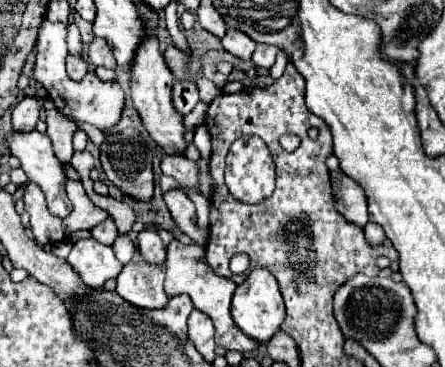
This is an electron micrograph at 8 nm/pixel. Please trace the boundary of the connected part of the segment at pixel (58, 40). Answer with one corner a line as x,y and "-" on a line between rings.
48,19
42,21
42,29
38,33
38,55
34,65
36,81
48,91
48,97
54,101
56,109
74,121
90,123
98,129
110,129
120,121
124,109
124,91
116,81
102,81
96,73
88,73
82,81
72,81
66,73
66,27
64,23
50,23

